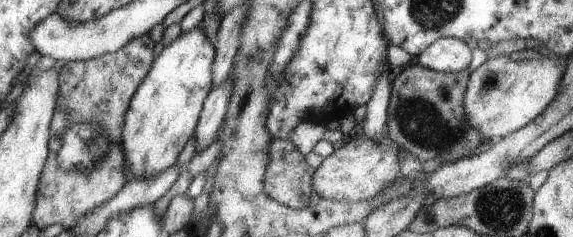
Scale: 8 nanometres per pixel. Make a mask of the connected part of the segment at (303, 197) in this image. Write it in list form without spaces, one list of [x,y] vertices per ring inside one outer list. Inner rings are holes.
[[[271,141],[271,162],[267,164],[266,194],[275,202],[295,210],[303,210],[309,206],[311,194],[313,194],[313,178],[316,169],[307,164],[305,155],[291,141]]]

